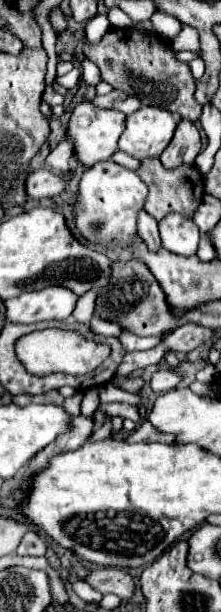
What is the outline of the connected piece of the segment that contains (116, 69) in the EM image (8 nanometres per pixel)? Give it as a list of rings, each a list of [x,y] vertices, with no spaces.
[[[110,28],[98,44],[84,42],[84,54],[100,68],[102,80],[112,88],[140,98],[146,106],[158,106],[196,122],[202,114],[202,106],[194,100],[196,80],[192,78],[188,64],[178,62],[176,52],[166,42],[168,40],[158,34],[136,28]]]

